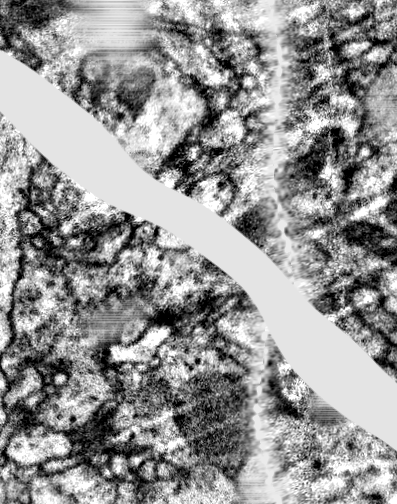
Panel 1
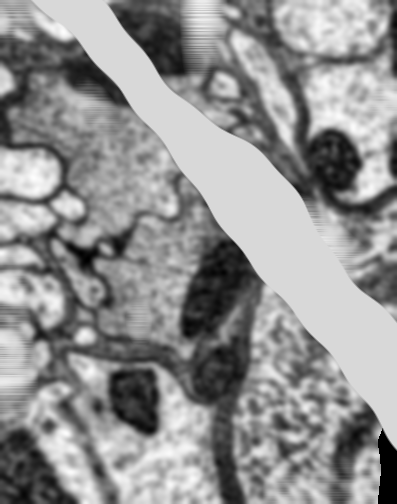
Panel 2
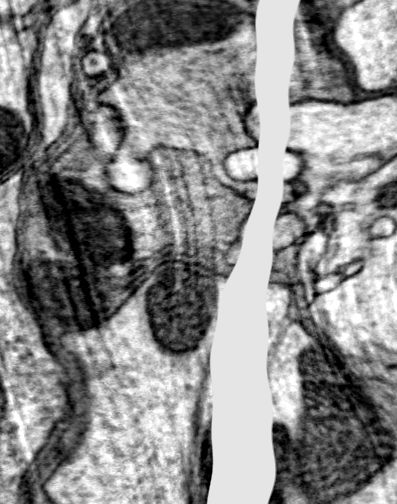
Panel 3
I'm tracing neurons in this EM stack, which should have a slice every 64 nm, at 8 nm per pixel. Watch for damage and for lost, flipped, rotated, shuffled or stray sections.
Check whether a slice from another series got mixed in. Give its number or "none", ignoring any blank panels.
1

